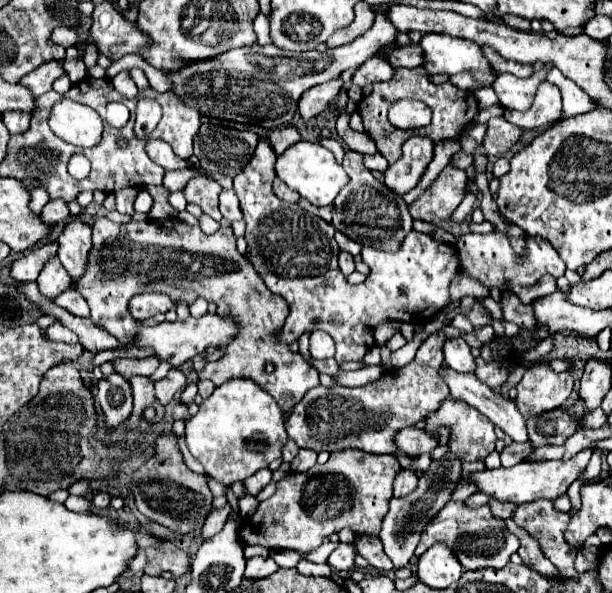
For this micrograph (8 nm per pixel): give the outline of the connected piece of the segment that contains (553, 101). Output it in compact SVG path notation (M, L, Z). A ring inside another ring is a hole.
M541 83L535 95L535 101L529 111L523 115L513 115L513 111L505 111L505 119L521 129L537 129L551 125L561 119L561 93L555 85Z

